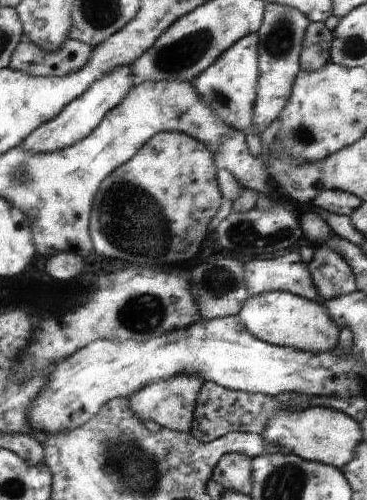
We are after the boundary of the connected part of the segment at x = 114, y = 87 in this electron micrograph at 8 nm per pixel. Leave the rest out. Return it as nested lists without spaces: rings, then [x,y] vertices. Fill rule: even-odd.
[[[121,66],[113,70],[107,77],[98,79],[85,94],[75,98],[73,102],[63,109],[62,113],[49,122],[42,123],[33,133],[23,141],[21,149],[33,154],[49,154],[65,150],[74,143],[81,142],[93,133],[109,111],[117,107],[126,95],[133,89],[134,76],[132,66]]]

